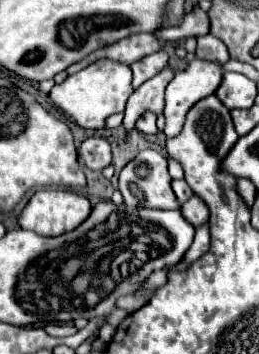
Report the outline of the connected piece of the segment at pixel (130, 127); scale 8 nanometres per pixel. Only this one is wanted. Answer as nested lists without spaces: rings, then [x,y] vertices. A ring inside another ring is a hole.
[[[163,69],[161,73],[157,73],[155,77],[151,77],[149,81],[145,81],[139,89],[133,91],[133,95],[127,101],[127,109],[125,109],[125,119],[123,119],[123,127],[125,133],[135,131],[137,119],[143,117],[145,111],[151,111],[155,115],[163,113],[163,105],[165,105],[165,87],[173,77],[173,69]]]

